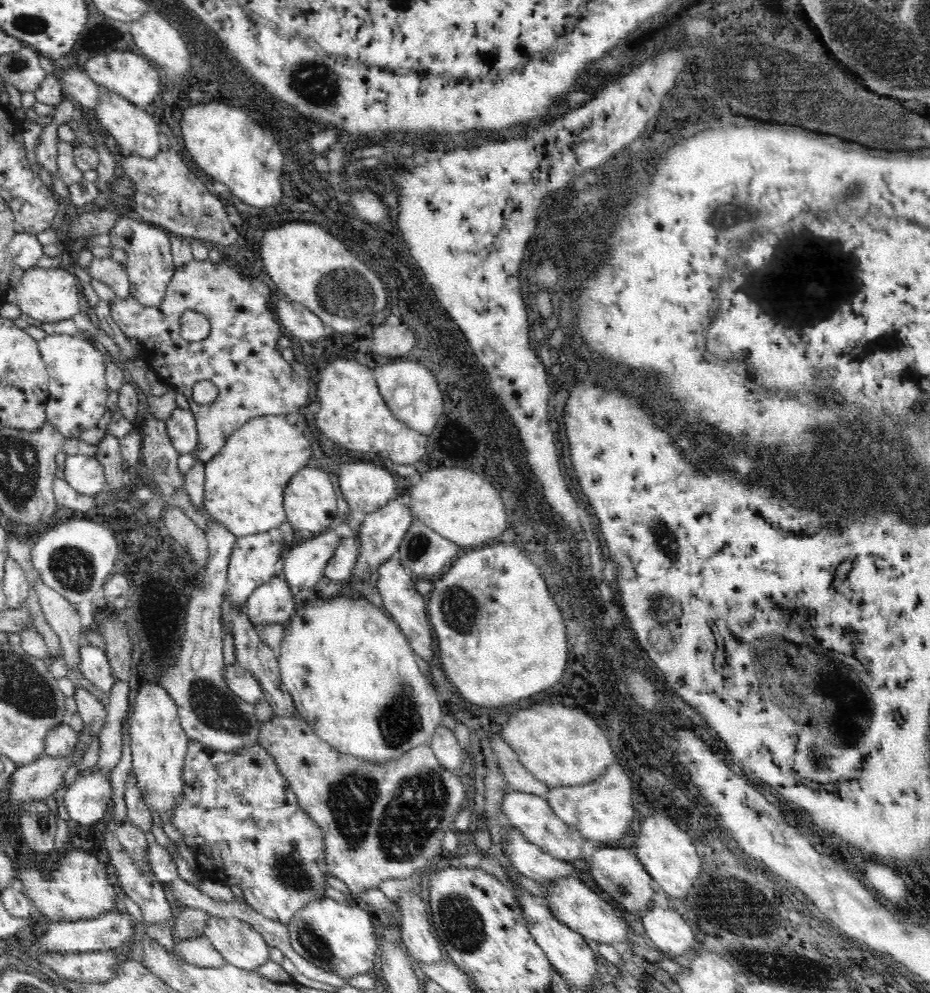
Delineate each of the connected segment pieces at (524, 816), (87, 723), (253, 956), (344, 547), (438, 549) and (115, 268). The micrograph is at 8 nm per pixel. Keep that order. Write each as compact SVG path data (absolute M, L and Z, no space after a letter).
M512 790L504 798L504 811L510 817L512 825L518 827L518 830L526 837L528 842L538 845L548 854L559 859L566 858L570 862L582 860L584 856L589 857L590 854L584 854L584 850L591 850L590 841L584 838L584 835L576 826L566 823L558 817L552 809L552 805L544 797Z
M82 687L77 688L74 694L86 731L90 731L90 737L100 738L104 736L104 730L109 726L110 711L108 706L98 698L98 694L92 694Z
M213 916L204 934L221 956L238 968L256 971L269 959L269 946L260 933L237 918Z
M343 538L324 570L326 580L340 583L353 580L358 568L358 558L360 558L360 548L355 538Z
M416 520L407 530L397 554L417 579L432 579L450 559L460 552L456 542Z
M93 258L88 273L91 278L107 284L120 298L131 294L127 266L114 258Z

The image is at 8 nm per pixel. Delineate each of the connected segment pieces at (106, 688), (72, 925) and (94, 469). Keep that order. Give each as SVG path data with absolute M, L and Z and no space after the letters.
M84 643L81 656L82 673L85 679L104 694L109 694L118 679L105 650L98 645Z
M111 909L98 913L95 917L76 919L74 921L53 922L48 926L44 935L38 936L40 947L50 947L50 949L62 949L73 951L74 949L85 950L106 950L116 948L118 945L129 944L134 940L134 936L139 934L136 930L137 922L132 920L130 912L127 910Z
M87 453L67 455L65 479L83 495L95 496L106 485L104 465L96 455Z

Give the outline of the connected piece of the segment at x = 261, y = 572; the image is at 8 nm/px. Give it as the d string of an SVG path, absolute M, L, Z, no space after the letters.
M267 530L254 534L238 535L235 538L227 577L232 582L230 590L228 590L232 605L236 602L245 604L250 592L254 588L258 588L261 582L270 578L272 573L275 573L274 564L280 558L281 546L282 544L276 542Z

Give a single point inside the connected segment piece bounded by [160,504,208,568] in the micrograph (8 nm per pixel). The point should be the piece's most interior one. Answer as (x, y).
(181, 526)

